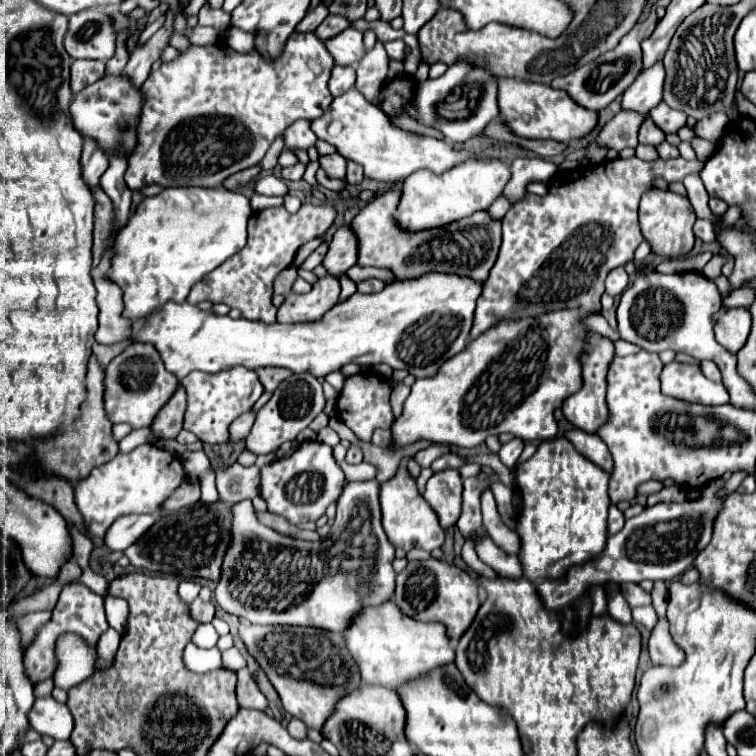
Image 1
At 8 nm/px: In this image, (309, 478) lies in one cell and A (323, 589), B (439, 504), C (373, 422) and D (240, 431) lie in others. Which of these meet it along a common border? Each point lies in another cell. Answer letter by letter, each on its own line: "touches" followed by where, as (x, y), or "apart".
A: touches (341, 492)
B: apart
C: apart
D: apart

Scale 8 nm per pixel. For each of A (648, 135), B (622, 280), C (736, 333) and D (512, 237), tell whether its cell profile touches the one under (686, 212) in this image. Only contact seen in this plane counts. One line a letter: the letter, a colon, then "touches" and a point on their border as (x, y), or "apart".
A: apart
B: apart
C: apart
D: touches (637, 213)

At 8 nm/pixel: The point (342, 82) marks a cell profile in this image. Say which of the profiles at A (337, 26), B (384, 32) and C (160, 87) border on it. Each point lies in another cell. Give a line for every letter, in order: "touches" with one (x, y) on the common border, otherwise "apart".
A: apart
B: apart
C: touches (329, 80)

